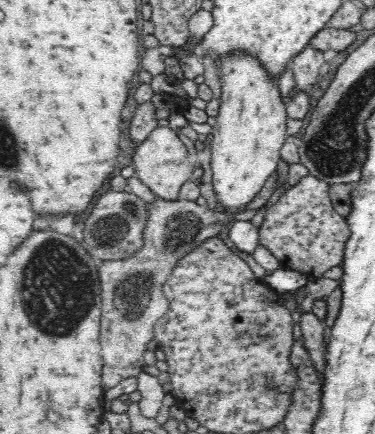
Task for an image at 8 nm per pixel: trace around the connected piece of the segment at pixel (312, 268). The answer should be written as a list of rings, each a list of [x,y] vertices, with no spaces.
[[[304,176],[266,211],[259,230],[259,243],[280,261],[281,266],[302,272],[308,281],[322,278],[326,270],[342,263],[344,246],[350,238],[348,222],[334,210],[329,188],[330,184],[315,176]]]

